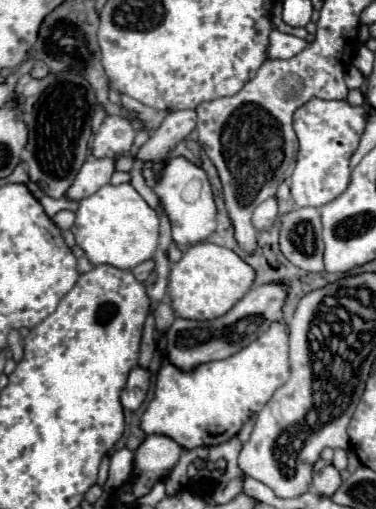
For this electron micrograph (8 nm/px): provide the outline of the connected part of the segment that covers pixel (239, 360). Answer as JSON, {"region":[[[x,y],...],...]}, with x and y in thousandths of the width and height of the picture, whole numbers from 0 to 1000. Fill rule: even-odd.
{"region":[[[729,635],[702,658],[628,697],[527,717],[505,733],[484,733],[431,705],[415,737],[415,776],[383,807],[372,835],[388,855],[447,855],[495,882],[569,870],[585,874],[617,862],[649,827],[676,807],[691,807],[766,741],[766,658],[750,635]]]}

